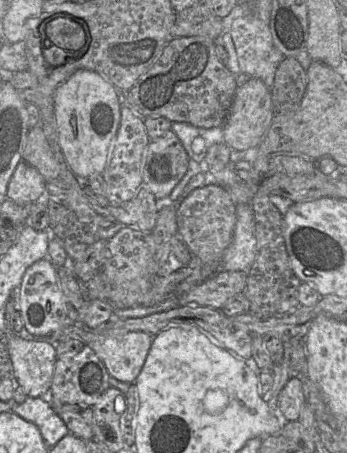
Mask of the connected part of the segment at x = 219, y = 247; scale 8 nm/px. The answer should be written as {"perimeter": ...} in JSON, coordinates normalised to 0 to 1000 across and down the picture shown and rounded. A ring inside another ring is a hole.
{"perimeter":[[[614,402],[556,419],[510,450],[507,492],[516,521],[565,572],[579,578],[634,578],[666,536],[680,494],[680,450],[651,415]]]}

